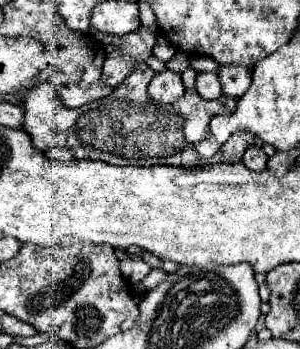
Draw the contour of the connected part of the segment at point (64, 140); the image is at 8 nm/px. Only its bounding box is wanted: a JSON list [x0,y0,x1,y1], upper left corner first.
[22,64,256,168]

